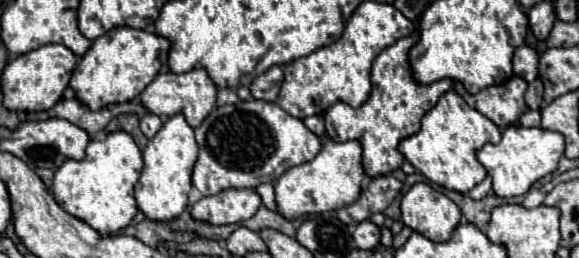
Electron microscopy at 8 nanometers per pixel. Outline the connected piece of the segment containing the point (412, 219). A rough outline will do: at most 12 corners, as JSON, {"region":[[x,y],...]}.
{"region":[[427,183],[401,201],[407,227],[449,241],[459,207]]}

